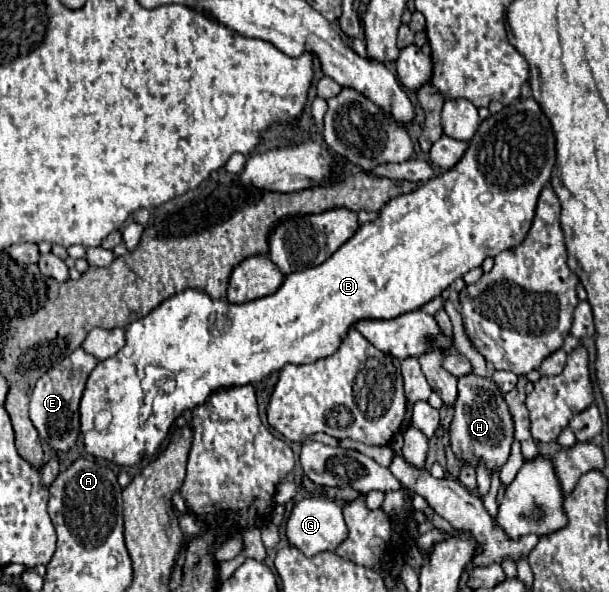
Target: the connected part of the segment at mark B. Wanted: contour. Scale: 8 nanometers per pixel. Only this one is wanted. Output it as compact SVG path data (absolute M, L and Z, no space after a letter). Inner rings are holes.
M533 98L519 100L481 122L477 134L469 142L469 150L455 168L427 180L409 194L389 200L375 222L363 224L355 236L323 264L289 274L275 294L245 304L231 304L229 300L217 298L215 306L207 292L195 288L167 298L159 308L129 324L125 328L125 346L113 358L99 362L89 374L79 406L81 434L87 452L119 466L139 464L159 450L171 424L185 410L203 406L213 392L257 384L273 372L279 372L287 362L311 364L327 358L339 350L343 338L359 320L391 320L405 312L419 310L471 268L481 266L487 256L497 256L501 250L523 242L531 228L539 192L551 178L553 164L555 136L547 116ZM149 364L171 370L175 374L177 388L175 392L163 394L163 402L155 404L151 422L141 428L141 380L145 376L145 366ZM101 410L109 410L113 414L113 420L105 430L95 428L95 416Z

